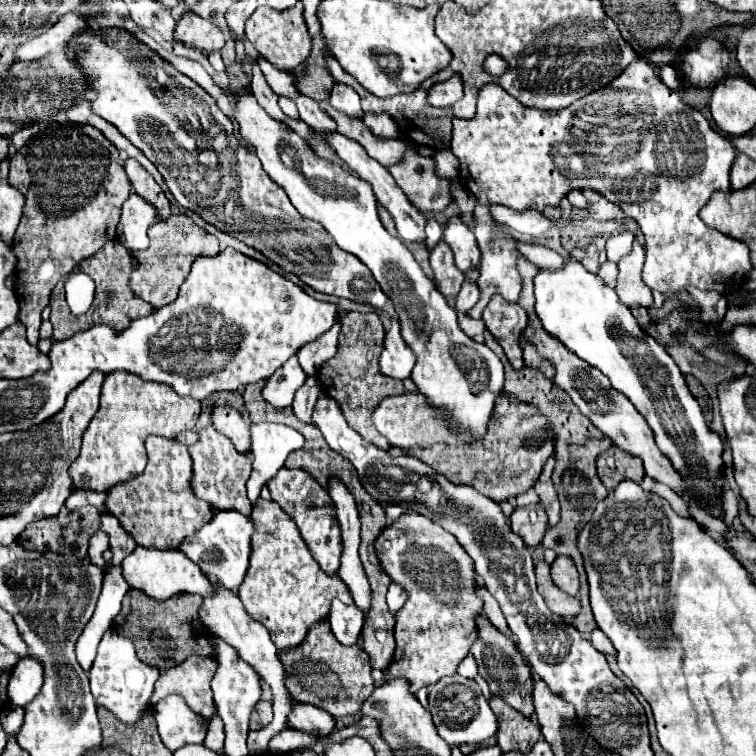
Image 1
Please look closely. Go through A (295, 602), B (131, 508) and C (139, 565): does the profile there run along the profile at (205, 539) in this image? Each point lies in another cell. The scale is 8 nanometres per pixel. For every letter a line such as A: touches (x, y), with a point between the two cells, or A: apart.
A: touches (249, 552)
B: touches (196, 530)
C: touches (193, 563)

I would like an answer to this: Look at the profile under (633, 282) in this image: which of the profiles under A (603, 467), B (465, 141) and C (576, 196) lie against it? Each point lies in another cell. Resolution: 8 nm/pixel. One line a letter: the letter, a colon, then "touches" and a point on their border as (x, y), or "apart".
A: apart
B: touches (642, 270)
C: apart

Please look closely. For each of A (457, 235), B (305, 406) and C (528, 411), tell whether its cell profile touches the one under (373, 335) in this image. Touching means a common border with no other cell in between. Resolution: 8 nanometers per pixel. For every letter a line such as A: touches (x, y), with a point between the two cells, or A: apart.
A: apart
B: touches (319, 382)
C: touches (373, 413)

